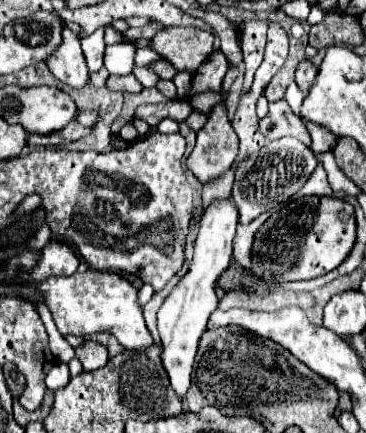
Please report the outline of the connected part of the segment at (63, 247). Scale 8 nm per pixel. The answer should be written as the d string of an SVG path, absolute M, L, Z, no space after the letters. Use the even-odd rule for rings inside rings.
M49 241L35 269L27 273L27 281L39 283L51 275L73 275L77 267L79 267L79 257L71 245L63 241Z

